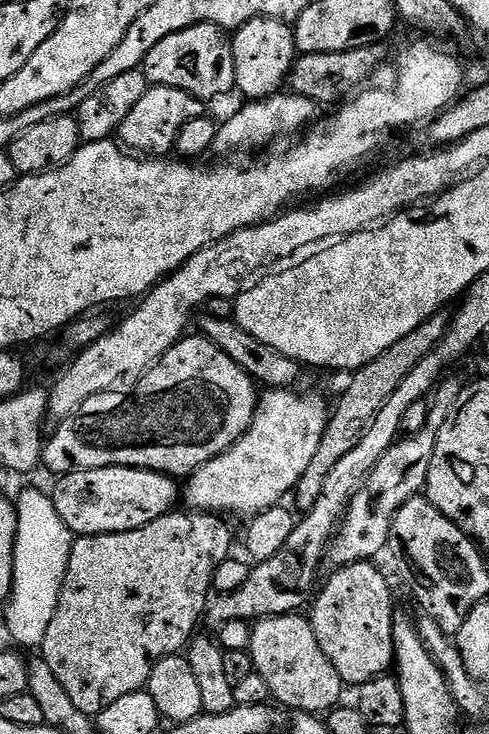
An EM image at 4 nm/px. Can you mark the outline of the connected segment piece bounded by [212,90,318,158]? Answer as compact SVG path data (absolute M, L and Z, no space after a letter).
M281 90L274 93L273 96L265 96L262 100L248 100L244 102L244 105L229 118L225 124L221 123L216 130L216 137L212 143L212 152L215 155L220 155L217 157L224 158L227 152L256 152L259 153L261 150L259 148L264 148L267 144L272 144L275 142L279 136L292 136L295 137L297 134L303 133L305 130L312 127L313 124L317 123L318 115L316 116L316 111L318 111L318 105L316 101L310 98L302 98L301 96L295 94L289 94L287 91Z

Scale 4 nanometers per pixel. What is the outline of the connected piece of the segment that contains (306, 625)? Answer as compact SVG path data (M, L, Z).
M304 614L266 616L255 621L247 652L252 656L254 671L266 682L269 697L277 705L292 708L293 713L327 714L341 703L340 695L346 691L346 685L330 658L322 654L311 619L300 615Z

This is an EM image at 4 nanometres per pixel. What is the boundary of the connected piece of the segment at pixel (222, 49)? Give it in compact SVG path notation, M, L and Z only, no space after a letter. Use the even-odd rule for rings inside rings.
M195 24L162 38L162 42L158 42L154 50L150 50L142 71L146 74L149 85L161 84L186 90L186 94L205 102L216 100L236 88L232 42L229 33L216 24Z

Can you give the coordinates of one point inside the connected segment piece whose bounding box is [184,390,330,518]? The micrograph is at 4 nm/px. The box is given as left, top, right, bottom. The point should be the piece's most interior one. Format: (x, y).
(254, 474)

